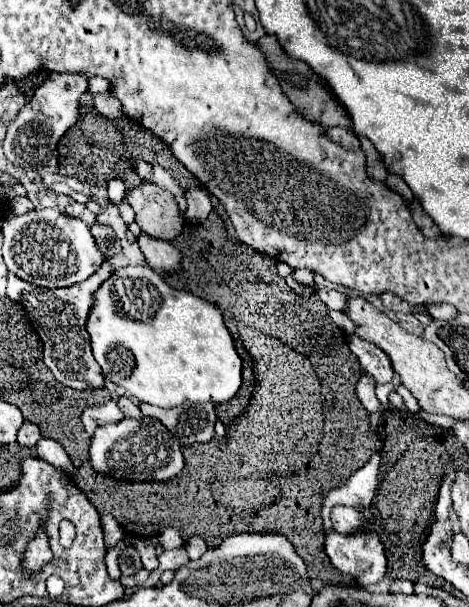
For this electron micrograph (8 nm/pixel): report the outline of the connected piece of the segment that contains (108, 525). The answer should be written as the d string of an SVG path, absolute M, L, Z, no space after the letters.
M106 514L100 520L102 520L102 530L104 530L104 542L106 542L108 550L112 550L118 542L122 542L126 538L126 532L118 526L118 522L114 520L112 514Z

